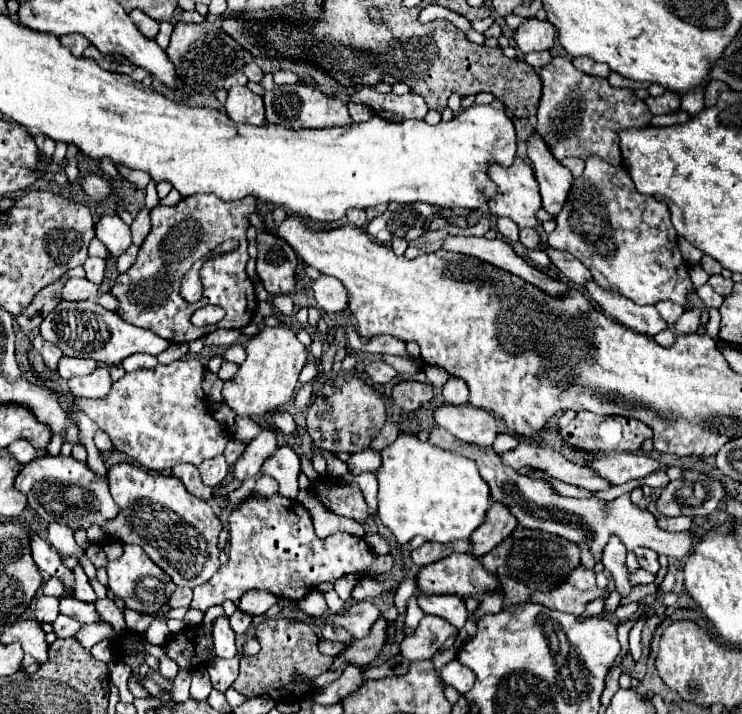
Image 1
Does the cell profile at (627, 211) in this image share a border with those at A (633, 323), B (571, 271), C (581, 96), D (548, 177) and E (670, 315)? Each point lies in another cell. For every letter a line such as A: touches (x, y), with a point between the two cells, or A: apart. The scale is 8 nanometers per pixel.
A: touches (621, 295)
B: touches (575, 257)
C: touches (604, 160)
D: touches (567, 197)
E: touches (672, 302)

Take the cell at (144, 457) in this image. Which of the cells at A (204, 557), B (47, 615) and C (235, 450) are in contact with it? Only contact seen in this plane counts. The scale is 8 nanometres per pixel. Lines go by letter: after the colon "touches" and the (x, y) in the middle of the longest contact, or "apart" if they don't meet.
A: touches (146, 467)
B: apart
C: touches (226, 445)

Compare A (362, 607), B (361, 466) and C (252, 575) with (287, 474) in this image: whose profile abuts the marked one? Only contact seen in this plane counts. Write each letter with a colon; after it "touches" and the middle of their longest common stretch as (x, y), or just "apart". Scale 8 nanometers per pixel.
A: apart
B: apart
C: touches (286, 495)

